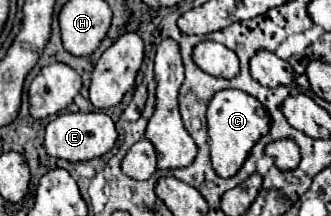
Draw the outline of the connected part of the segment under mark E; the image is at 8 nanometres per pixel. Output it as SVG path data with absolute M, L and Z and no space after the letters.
M67 112L59 114L45 128L45 150L49 156L65 158L71 162L99 158L113 148L117 140L117 130L113 120L103 112Z

